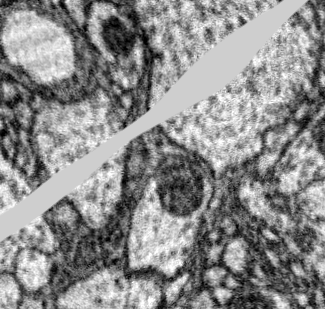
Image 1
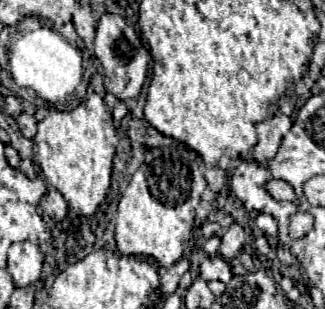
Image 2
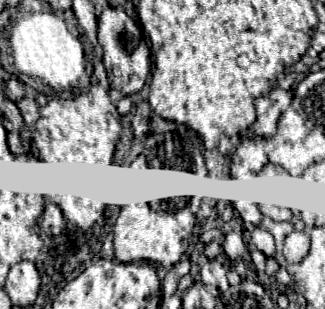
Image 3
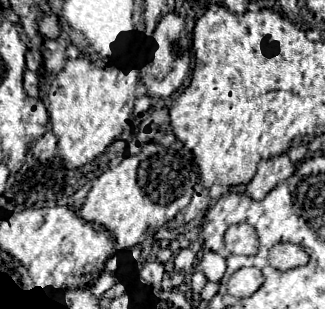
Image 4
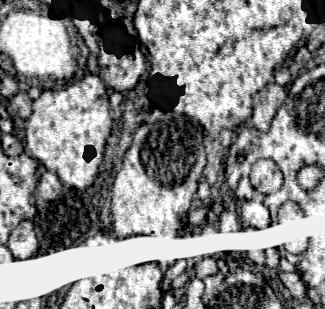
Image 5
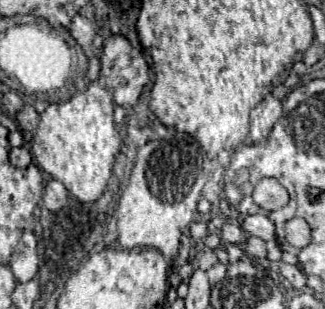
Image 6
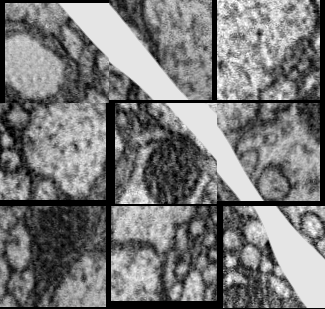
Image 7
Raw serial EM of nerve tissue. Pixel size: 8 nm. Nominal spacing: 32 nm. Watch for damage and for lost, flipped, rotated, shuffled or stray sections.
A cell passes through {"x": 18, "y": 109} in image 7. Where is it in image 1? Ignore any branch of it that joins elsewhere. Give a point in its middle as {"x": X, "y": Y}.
{"x": 24, "y": 112}

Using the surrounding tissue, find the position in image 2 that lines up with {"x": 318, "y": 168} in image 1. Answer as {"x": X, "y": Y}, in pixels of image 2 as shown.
{"x": 321, "y": 161}

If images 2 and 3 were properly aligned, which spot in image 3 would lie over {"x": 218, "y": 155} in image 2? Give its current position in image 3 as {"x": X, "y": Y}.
{"x": 218, "y": 137}

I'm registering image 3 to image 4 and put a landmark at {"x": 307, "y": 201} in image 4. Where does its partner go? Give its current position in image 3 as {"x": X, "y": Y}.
{"x": 316, "y": 112}

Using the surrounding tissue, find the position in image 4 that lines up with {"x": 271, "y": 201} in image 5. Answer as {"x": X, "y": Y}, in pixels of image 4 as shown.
{"x": 234, "y": 261}

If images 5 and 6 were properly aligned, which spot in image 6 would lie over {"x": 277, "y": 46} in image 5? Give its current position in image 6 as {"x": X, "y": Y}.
{"x": 276, "y": 61}

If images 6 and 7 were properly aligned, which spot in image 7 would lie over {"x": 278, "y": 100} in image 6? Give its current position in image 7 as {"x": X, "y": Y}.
{"x": 293, "y": 84}

